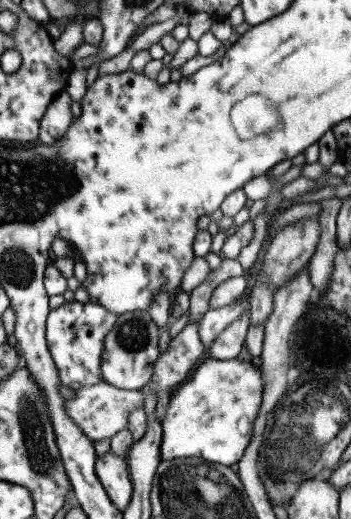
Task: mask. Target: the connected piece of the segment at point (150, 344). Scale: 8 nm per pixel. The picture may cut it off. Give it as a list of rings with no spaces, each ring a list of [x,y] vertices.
[[[130,311],[116,316],[114,325],[106,334],[101,353],[100,373],[103,381],[118,389],[141,389],[151,379],[154,362],[159,356],[157,327],[147,311]]]

